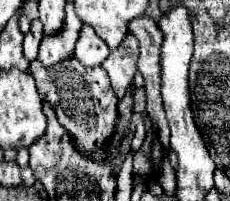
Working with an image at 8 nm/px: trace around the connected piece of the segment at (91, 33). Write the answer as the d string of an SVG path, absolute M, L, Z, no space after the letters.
M82 25L74 57L82 61L82 65L86 67L96 67L96 65L102 65L102 61L108 55L110 55L110 49L108 45L104 45L104 41L100 41L100 37L96 37L96 31L90 25Z

